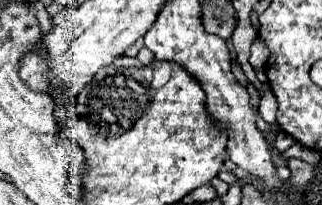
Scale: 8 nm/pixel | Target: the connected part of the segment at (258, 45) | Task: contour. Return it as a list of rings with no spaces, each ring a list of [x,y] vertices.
[[[259,36],[259,38],[251,44],[251,58],[249,58],[249,62],[251,62],[253,68],[261,68],[261,66],[265,66],[268,58],[269,48],[267,48],[267,42]]]

